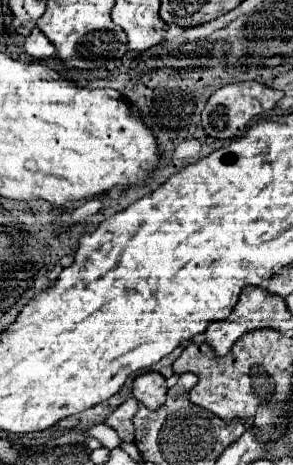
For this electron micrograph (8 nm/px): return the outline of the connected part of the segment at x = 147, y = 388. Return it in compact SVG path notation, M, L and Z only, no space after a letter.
M145 372L133 382L133 396L149 410L157 410L159 406L163 406L165 394L165 378L159 372Z

